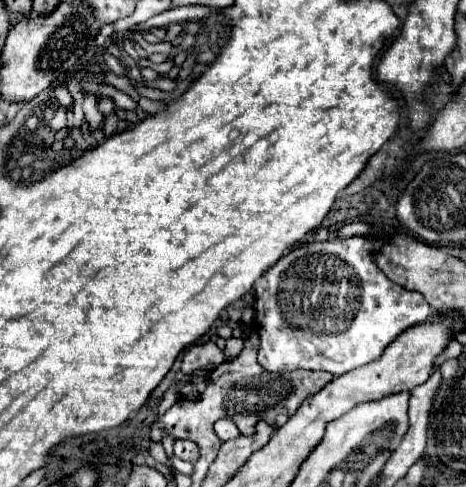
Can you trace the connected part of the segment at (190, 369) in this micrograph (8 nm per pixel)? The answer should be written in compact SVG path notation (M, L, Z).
M206 341L186 349L182 357L182 373L194 373L196 369L214 369L222 363L222 351L216 343Z

